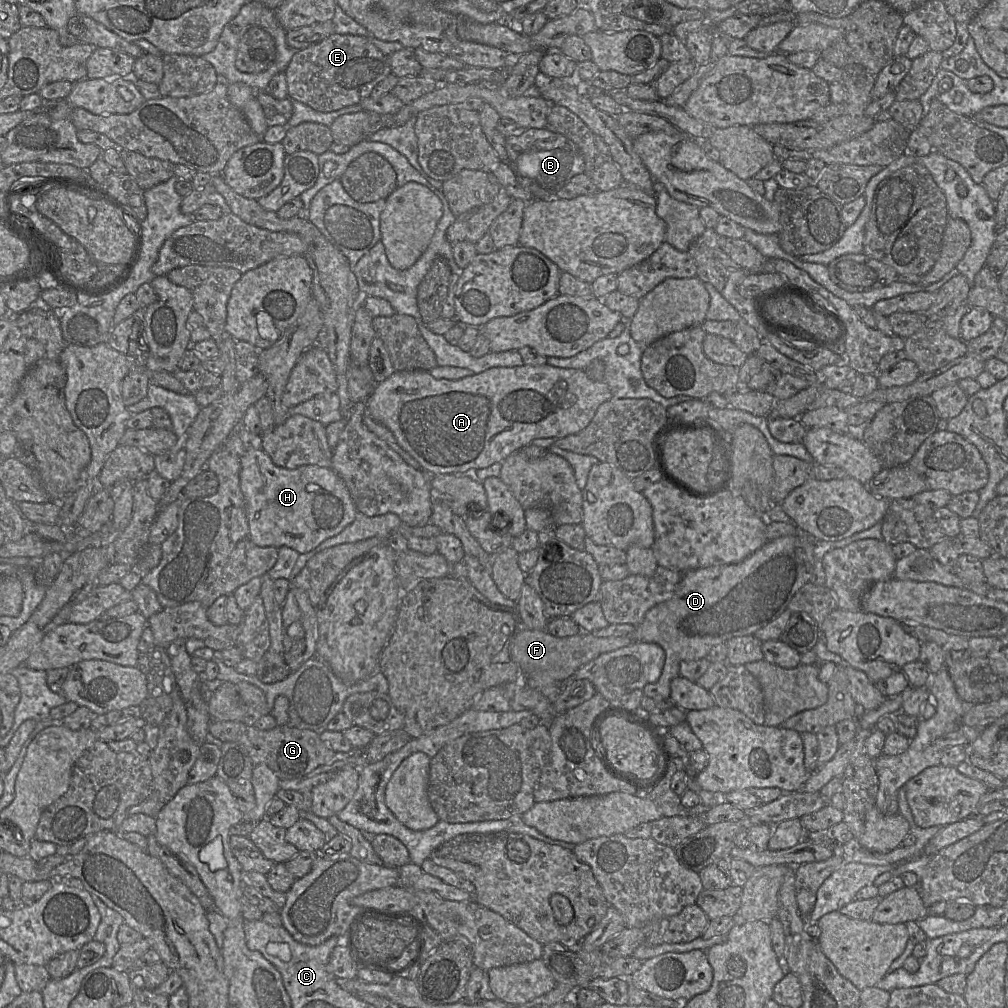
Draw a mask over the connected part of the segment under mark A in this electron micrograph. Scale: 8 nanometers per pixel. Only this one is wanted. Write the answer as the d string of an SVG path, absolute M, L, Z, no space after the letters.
M527 365L517 367L495 367L487 369L479 374L474 374L458 380L435 379L428 371L398 371L377 384L374 392L366 401L367 413L378 423L388 428L401 447L406 450L421 465L423 471L429 475L442 474L467 474L470 470L477 470L502 462L512 453L519 451L524 446L532 444L532 441L540 438L563 438L582 431L591 422L597 408L605 401L613 397L608 385L603 381L590 379L584 370L572 368L559 368L549 365Z

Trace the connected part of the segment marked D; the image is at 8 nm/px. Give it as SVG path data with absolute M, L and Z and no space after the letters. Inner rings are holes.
M792 535L769 540L739 563L713 565L683 574L682 580L674 589L673 597L651 608L636 630L627 635L635 642L658 644L665 651L660 678L657 682L646 685L642 690L643 695L654 700L669 699L670 683L679 676L680 662L705 658L712 647L734 637L754 635L757 630L778 618L787 609L797 591L810 582L816 561L816 545L809 536Z

